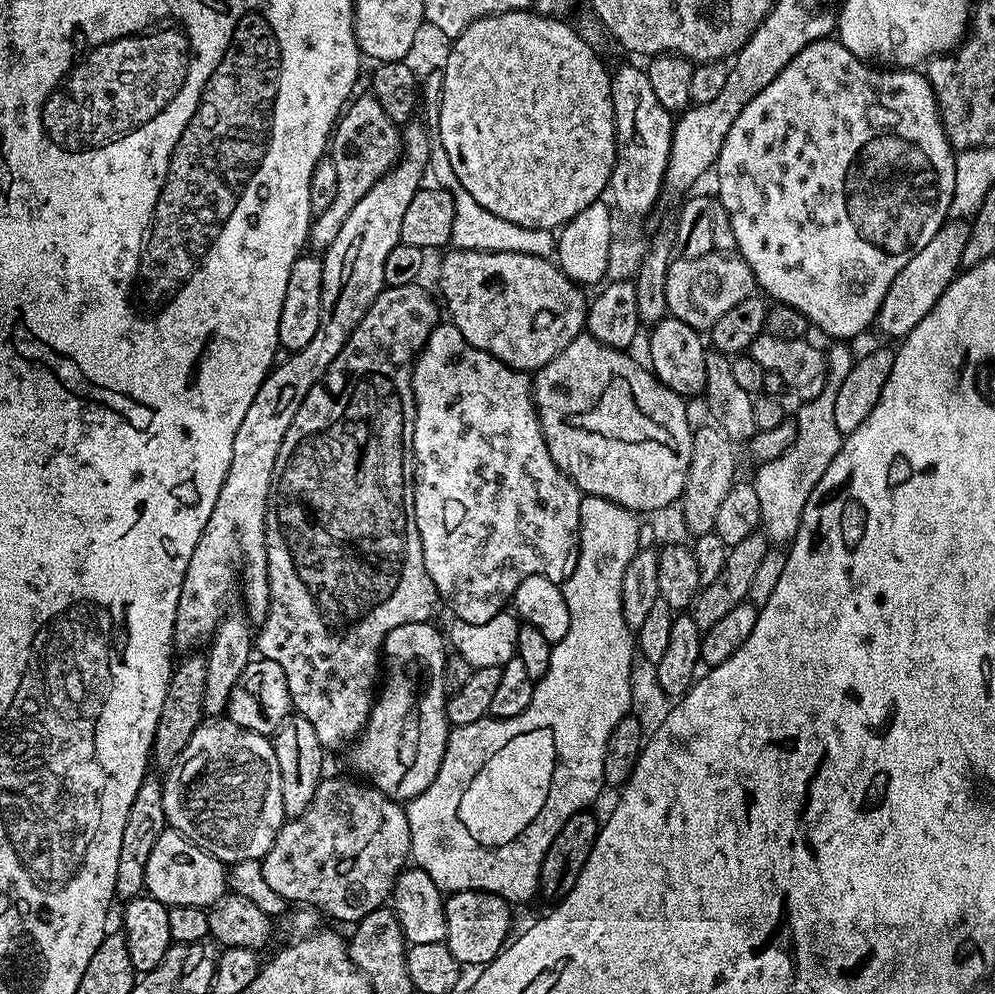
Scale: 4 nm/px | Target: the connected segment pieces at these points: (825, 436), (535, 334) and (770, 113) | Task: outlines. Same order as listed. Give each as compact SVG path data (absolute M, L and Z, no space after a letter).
M836 352L827 359L826 379L819 385L820 393L813 400L806 401L794 413L795 442L778 458L765 460L758 467L760 469L756 472L754 483L760 507L760 523L763 535L767 536L773 545L788 546L795 540L810 494L814 486L818 486L822 474L826 474L826 466L830 466L830 462L834 462L838 454L842 433L834 422L834 402L838 398L840 384L852 369L853 363L854 356L848 352Z
M456 248L440 268L440 288L452 311L451 323L476 348L482 348L506 364L521 370L539 370L549 364L574 337L585 331L589 301L576 281L551 259L521 252L483 252Z
M839 39L815 40L813 44L803 48L784 67L784 72L778 74L778 78L774 78L774 82L770 82L770 86L766 86L766 90L762 90L762 94L758 94L748 103L746 110L742 110L742 114L738 114L738 118L734 118L734 126L730 126L730 134L726 134L726 142L722 142L720 156L716 159L714 165L714 176L720 179L720 196L718 196L718 200L719 203L726 206L726 214L730 214L730 226L734 226L736 251L739 252L740 258L746 261L750 266L750 270L756 275L759 291L765 297L770 298L770 296L773 296L773 301L786 304L800 312L805 316L809 325L816 327L817 324L826 335L837 336L840 340L848 340L851 336L860 336L871 324L873 327L877 323L880 307L890 290L890 282L894 282L894 278L898 278L898 274L904 269L906 262L910 262L914 258L914 254L918 254L918 250L922 250L922 246L926 246L926 242L930 242L930 238L934 238L934 234L938 234L938 230L943 228L949 219L948 214L950 215L953 211L956 156L952 145L948 142L948 135L944 132L944 121L940 117L940 105L937 103L936 91L932 88L932 81L928 79L923 71L916 71L920 70L873 70L865 61L858 59L854 54L850 54L850 50L846 50L846 46L842 46Z

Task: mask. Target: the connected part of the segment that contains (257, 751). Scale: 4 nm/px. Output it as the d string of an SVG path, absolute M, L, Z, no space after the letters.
M208 718L194 730L184 756L187 759L179 766L169 767L168 777L165 775L162 780L162 802L167 827L179 832L203 852L224 861L225 865L233 866L246 859L263 861L286 822L282 810L282 778L278 774L275 743L269 737L238 726L233 720Z

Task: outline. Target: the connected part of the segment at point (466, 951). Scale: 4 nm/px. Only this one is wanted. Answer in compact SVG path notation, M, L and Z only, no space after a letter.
M454 892L445 899L444 913L446 914L446 941L450 954L462 966L477 964L483 966L490 964L495 956L500 955L509 943L508 931L512 928L512 912L509 901L503 900L501 896L495 896L493 892Z

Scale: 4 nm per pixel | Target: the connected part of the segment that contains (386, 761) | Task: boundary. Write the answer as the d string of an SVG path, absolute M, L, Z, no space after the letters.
M428 622L398 626L394 630L390 630L390 634L384 639L382 656L386 661L386 679L379 689L378 699L373 703L372 716L368 719L364 731L355 737L354 743L351 745L352 753L348 756L353 770L361 772L361 774L356 774L363 777L379 792L397 802L412 800L418 794L422 794L422 790L426 790L430 786L430 782L434 782L450 735L446 693L444 694L444 688L438 681L432 680L432 676L438 675L440 667L444 664L443 654L436 649L436 643L439 642L440 636L431 628L432 626Z

